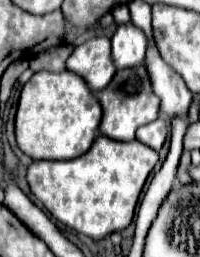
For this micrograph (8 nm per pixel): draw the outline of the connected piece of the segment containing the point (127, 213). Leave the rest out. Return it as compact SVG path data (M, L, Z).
M100 134L84 156L62 162L32 162L26 180L32 194L56 220L100 240L112 232L122 232L132 222L144 182L156 164L158 152L150 146L138 140L114 142Z

